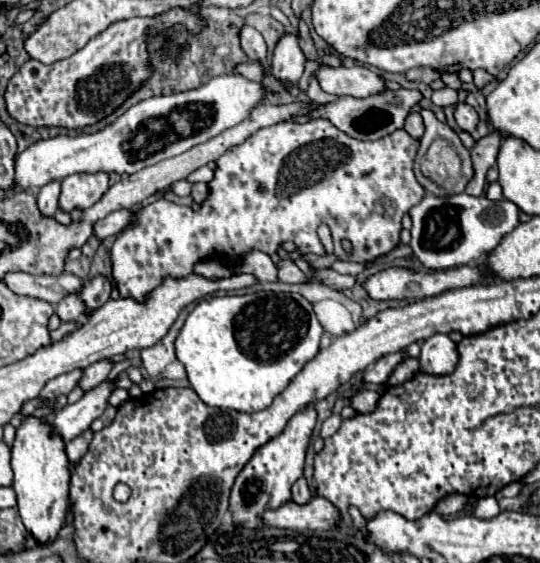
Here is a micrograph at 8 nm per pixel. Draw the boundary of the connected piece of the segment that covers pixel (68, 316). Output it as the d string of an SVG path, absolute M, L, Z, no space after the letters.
M68 295L68 297L64 297L64 299L56 305L56 315L60 317L62 323L76 321L82 313L84 313L84 305L82 305L82 301L80 301L78 295Z

